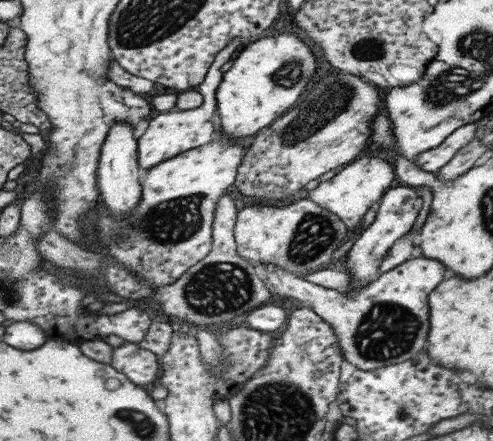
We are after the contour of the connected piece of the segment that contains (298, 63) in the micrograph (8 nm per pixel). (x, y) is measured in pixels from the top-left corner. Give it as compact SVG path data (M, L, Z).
M278 32L276 35L259 38L234 55L234 63L227 73L223 74L221 83L215 92L218 116L222 123L222 132L228 140L238 140L245 136L255 136L262 129L267 128L277 118L296 104L305 85L312 80L316 71L316 61L312 50L306 43L300 41L297 35L288 32Z

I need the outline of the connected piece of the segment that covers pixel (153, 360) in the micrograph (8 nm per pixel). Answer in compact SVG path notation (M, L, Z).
M125 342L124 345L114 348L110 365L138 387L152 384L158 378L157 355L142 349L136 342Z

